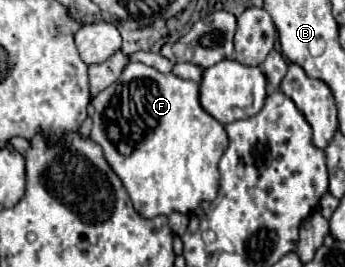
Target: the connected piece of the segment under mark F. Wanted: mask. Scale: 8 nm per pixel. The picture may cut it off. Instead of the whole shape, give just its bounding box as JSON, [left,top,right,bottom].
[91,62,229,218]

